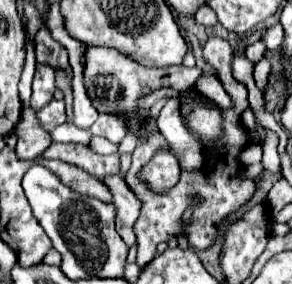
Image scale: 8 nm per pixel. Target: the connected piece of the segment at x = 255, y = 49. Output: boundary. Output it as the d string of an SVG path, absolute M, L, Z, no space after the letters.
M259 40L254 44L250 45L249 47L247 47L245 54L246 57L255 64L263 58L266 50L267 49L265 44L261 40Z

